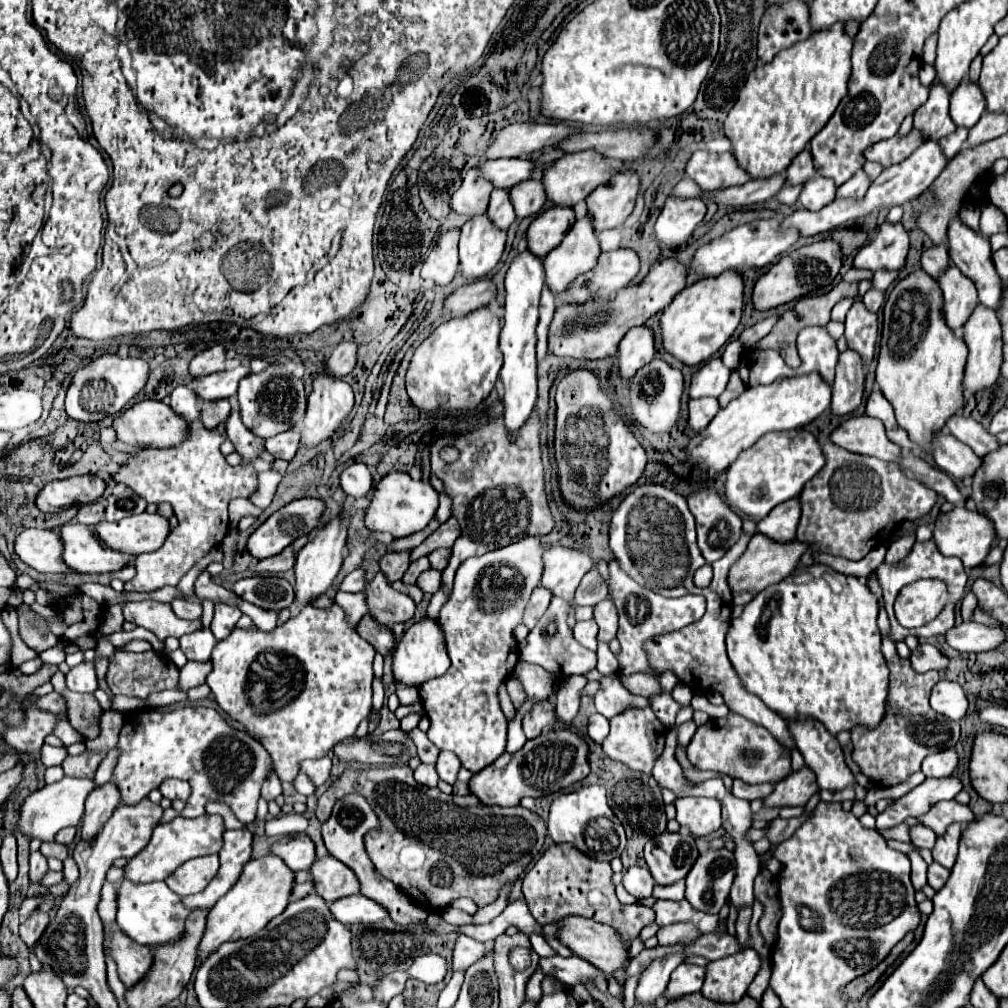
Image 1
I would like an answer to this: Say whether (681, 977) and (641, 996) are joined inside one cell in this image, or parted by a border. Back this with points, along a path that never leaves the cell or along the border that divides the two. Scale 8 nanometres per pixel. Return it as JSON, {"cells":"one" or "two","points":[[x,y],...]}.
{"cells":"two","points":[[663,996],[666,991],[666,988],[668,987],[672,972],[674,972],[674,970],[680,964],[683,964],[685,962]]}

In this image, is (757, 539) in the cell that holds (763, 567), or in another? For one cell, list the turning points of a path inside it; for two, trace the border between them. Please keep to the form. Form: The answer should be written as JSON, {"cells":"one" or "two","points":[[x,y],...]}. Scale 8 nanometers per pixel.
{"cells":"one","points":[[760,570]]}

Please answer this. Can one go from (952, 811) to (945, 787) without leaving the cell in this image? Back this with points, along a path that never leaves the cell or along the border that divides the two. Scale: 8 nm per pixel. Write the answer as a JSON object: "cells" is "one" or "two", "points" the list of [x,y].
{"cells":"two","points":[[919,819],[919,817],[926,815],[931,810],[931,807],[936,805],[936,802],[941,802],[945,800],[950,801],[954,799]]}

